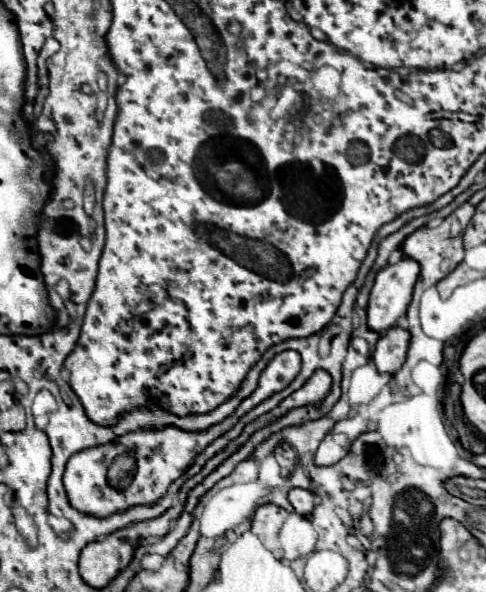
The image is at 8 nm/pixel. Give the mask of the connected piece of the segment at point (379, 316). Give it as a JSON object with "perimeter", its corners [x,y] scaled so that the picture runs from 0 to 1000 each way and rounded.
{"perimeter":[[[827,432],[815,446],[794,446],[774,463],[757,510],[757,551],[770,561],[786,564],[815,551],[848,507],[860,463],[864,446],[844,432]]]}

